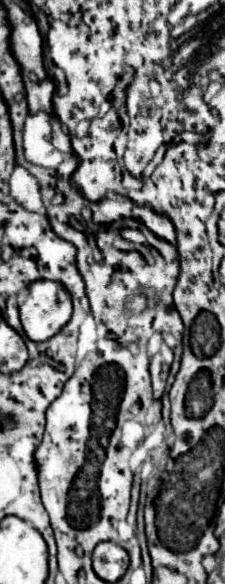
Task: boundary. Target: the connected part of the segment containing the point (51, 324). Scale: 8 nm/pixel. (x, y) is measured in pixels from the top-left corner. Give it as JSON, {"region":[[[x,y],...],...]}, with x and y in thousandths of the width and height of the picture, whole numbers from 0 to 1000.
{"region":[[[147,481],[120,512],[84,522],[111,574],[138,584],[227,580],[316,543],[316,505],[253,481]]]}

